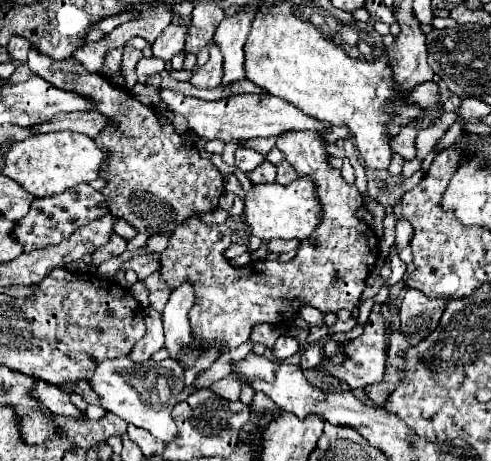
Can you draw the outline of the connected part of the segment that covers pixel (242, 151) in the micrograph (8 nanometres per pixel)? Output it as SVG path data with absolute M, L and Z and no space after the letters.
M239 145L239 149L237 149L237 153L235 153L235 167L239 167L243 173L253 171L253 169L259 167L263 161L265 161L263 155L259 155L257 151L245 149L245 147L241 147L241 145Z

